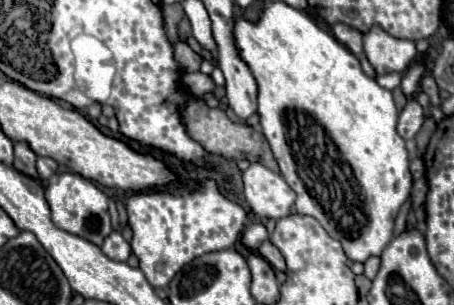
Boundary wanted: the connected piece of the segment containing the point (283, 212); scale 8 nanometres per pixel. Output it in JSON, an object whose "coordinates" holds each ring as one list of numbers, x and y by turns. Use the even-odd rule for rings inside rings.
{"coordinates":[[254,162,242,172,242,180,246,202,254,214,274,220,290,214,296,196,280,174,272,172,260,162]]}

